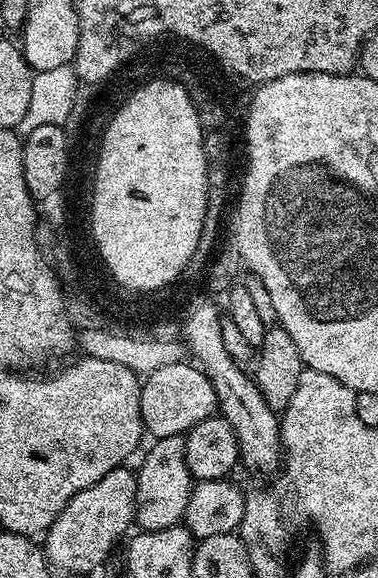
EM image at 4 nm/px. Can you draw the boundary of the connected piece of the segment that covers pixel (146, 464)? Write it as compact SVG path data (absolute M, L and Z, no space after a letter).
M185 435L160 438L151 443L142 465L136 468L136 502L134 518L137 527L144 532L173 528L186 515L186 507L190 501L192 477L186 461Z

